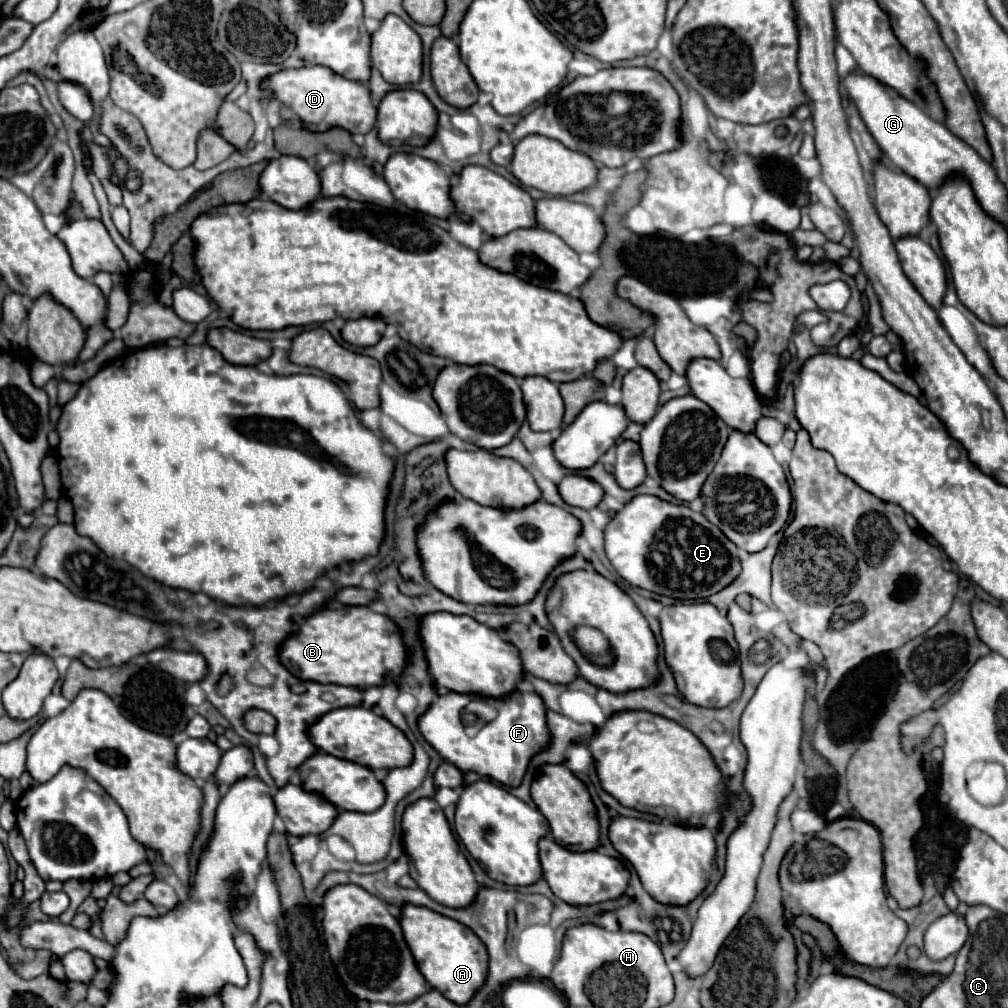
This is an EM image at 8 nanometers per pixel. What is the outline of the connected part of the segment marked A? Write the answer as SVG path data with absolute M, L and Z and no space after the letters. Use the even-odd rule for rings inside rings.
M405 904L401 908L399 922L413 958L431 988L439 990L455 1004L467 1004L467 1000L471 1000L471 996L483 988L483 980L487 980L489 954L485 944L479 940L479 936L475 936L475 932L471 932L471 928L429 908L413 904Z

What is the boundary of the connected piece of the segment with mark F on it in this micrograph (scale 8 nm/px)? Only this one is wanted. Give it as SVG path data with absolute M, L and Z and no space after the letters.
M455 692L439 696L431 704L431 708L419 718L421 734L447 762L455 764L459 770L473 770L509 788L519 786L529 768L531 756L535 756L535 752L543 752L543 748L547 748L551 740L551 734L547 732L547 708L541 696L535 692L513 692L507 698L493 700L493 708L497 710L495 720L487 722L473 738L465 734L459 718L461 708L467 706L469 700L469 696Z

